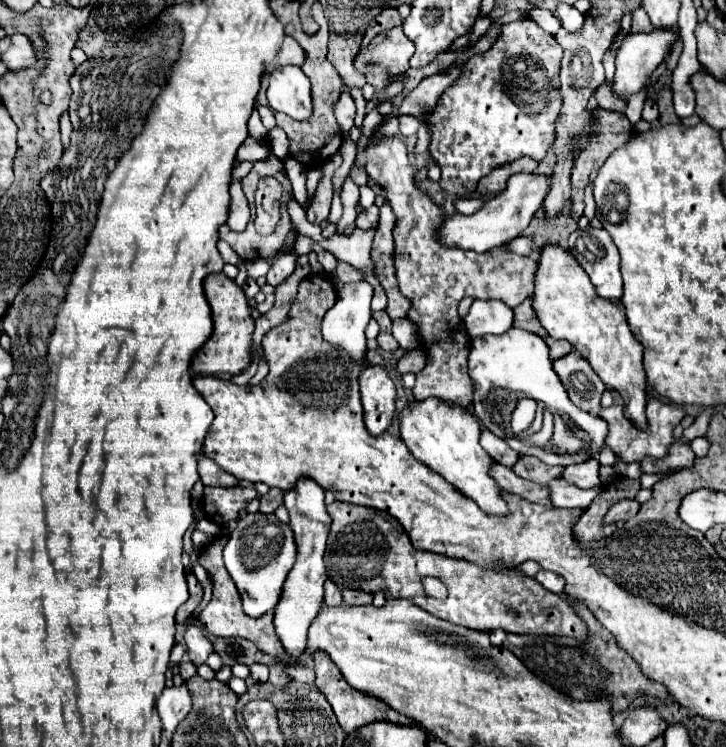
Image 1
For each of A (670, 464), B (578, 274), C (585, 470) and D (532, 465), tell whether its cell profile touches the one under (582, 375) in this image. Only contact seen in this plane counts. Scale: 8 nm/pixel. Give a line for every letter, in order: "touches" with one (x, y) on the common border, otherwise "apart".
A: apart
B: touches (591, 367)
C: apart
D: apart

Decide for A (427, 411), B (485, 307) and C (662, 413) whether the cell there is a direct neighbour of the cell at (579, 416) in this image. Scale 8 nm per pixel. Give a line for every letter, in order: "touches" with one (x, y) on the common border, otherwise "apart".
A: touches (476, 418)
B: touches (492, 333)
C: touches (606, 424)

